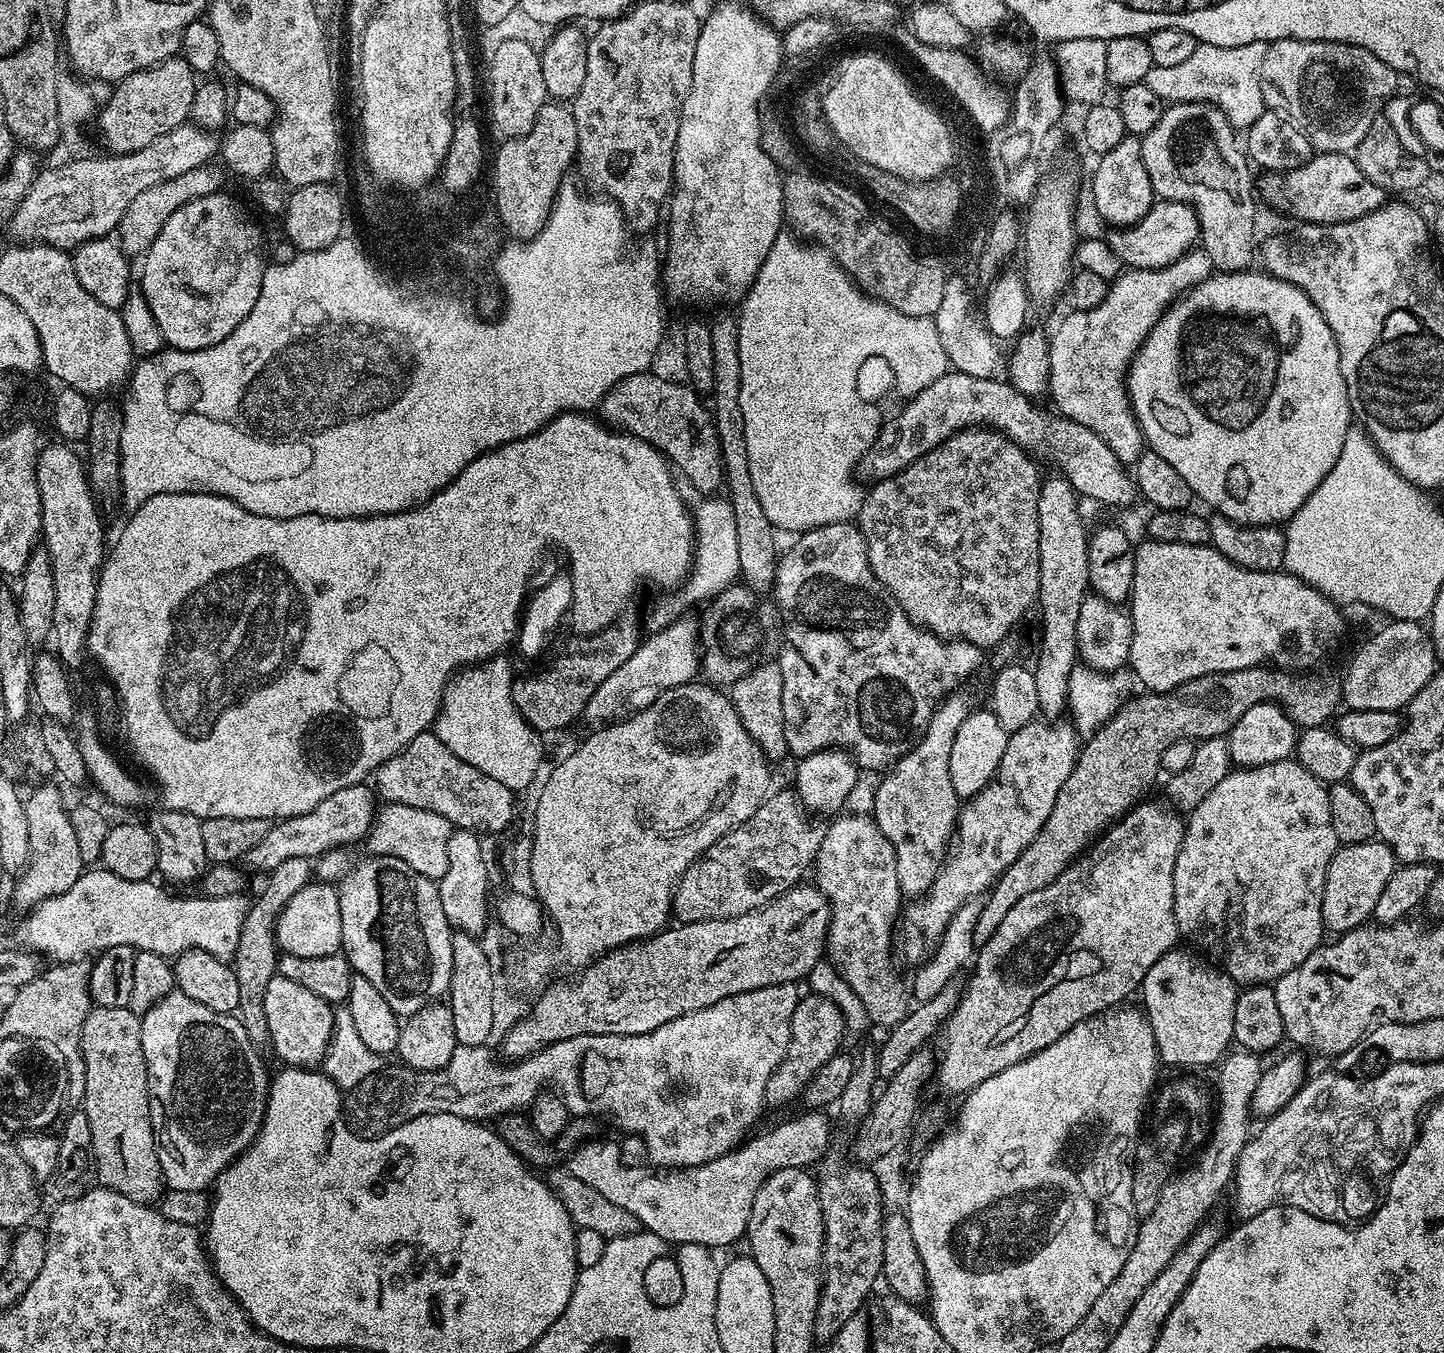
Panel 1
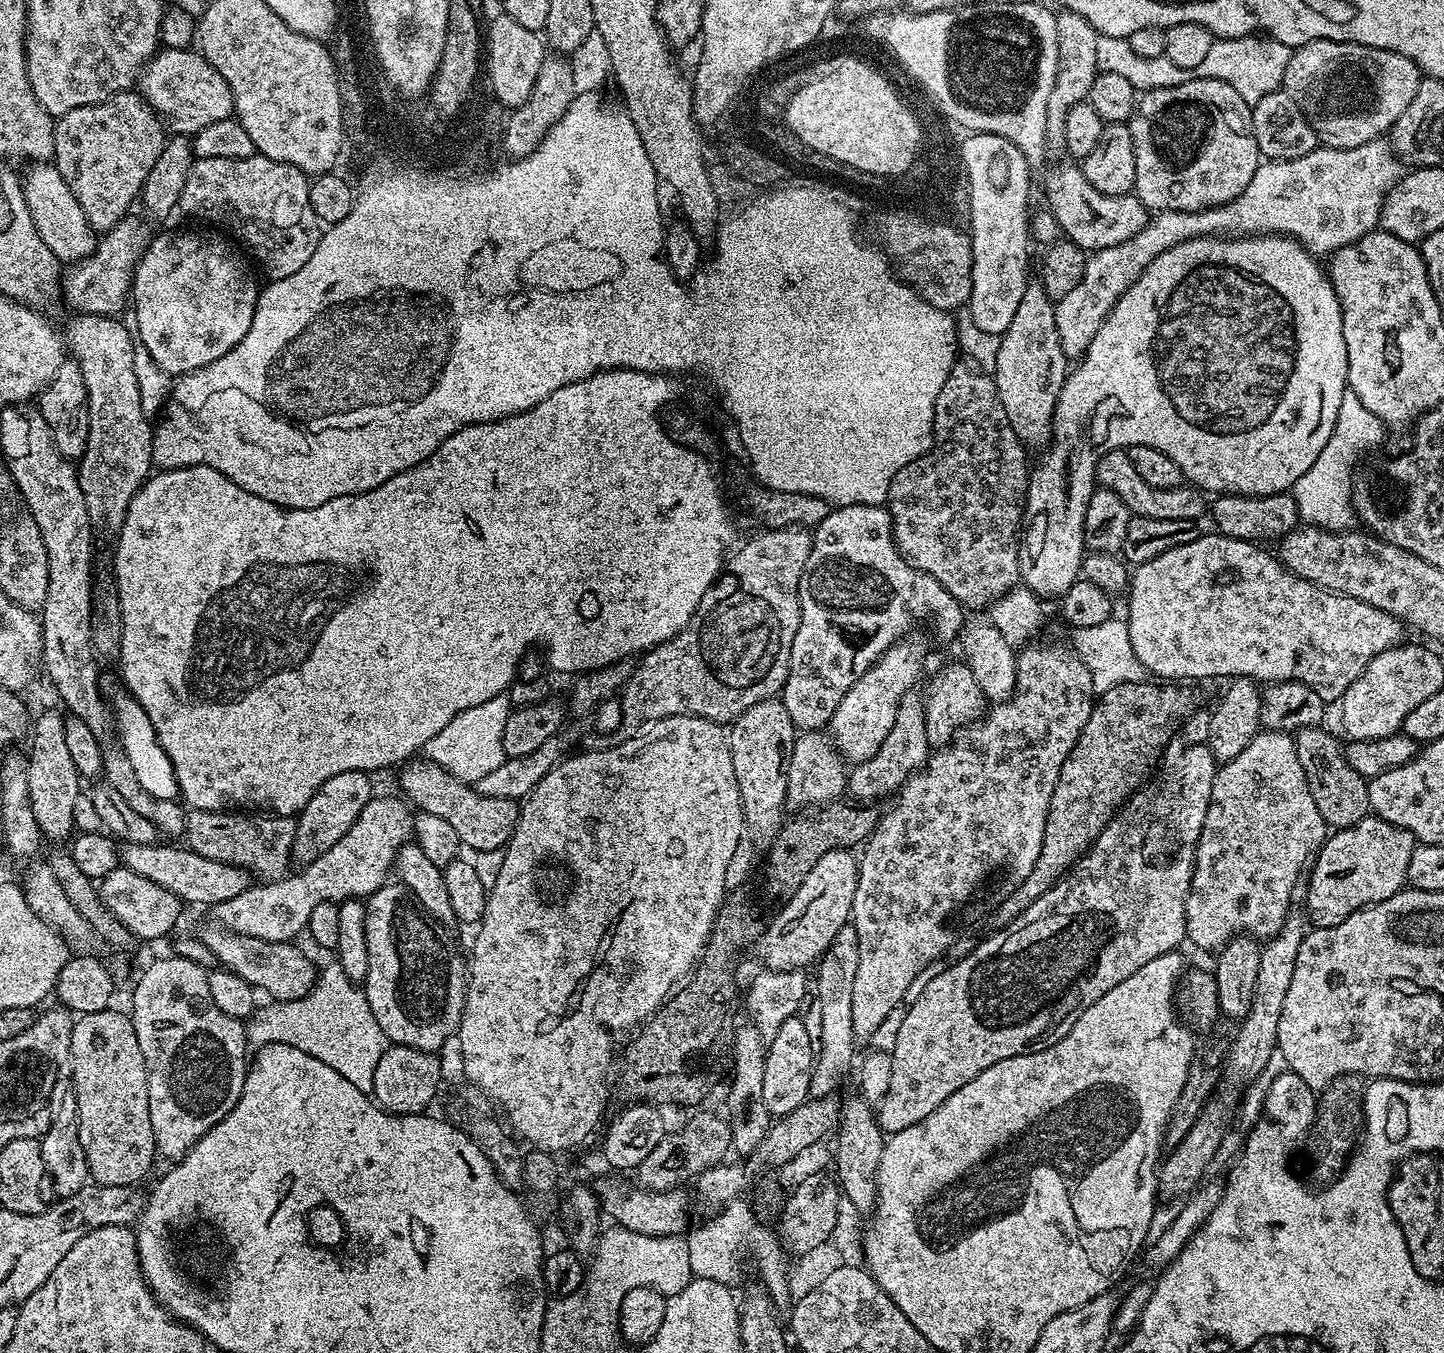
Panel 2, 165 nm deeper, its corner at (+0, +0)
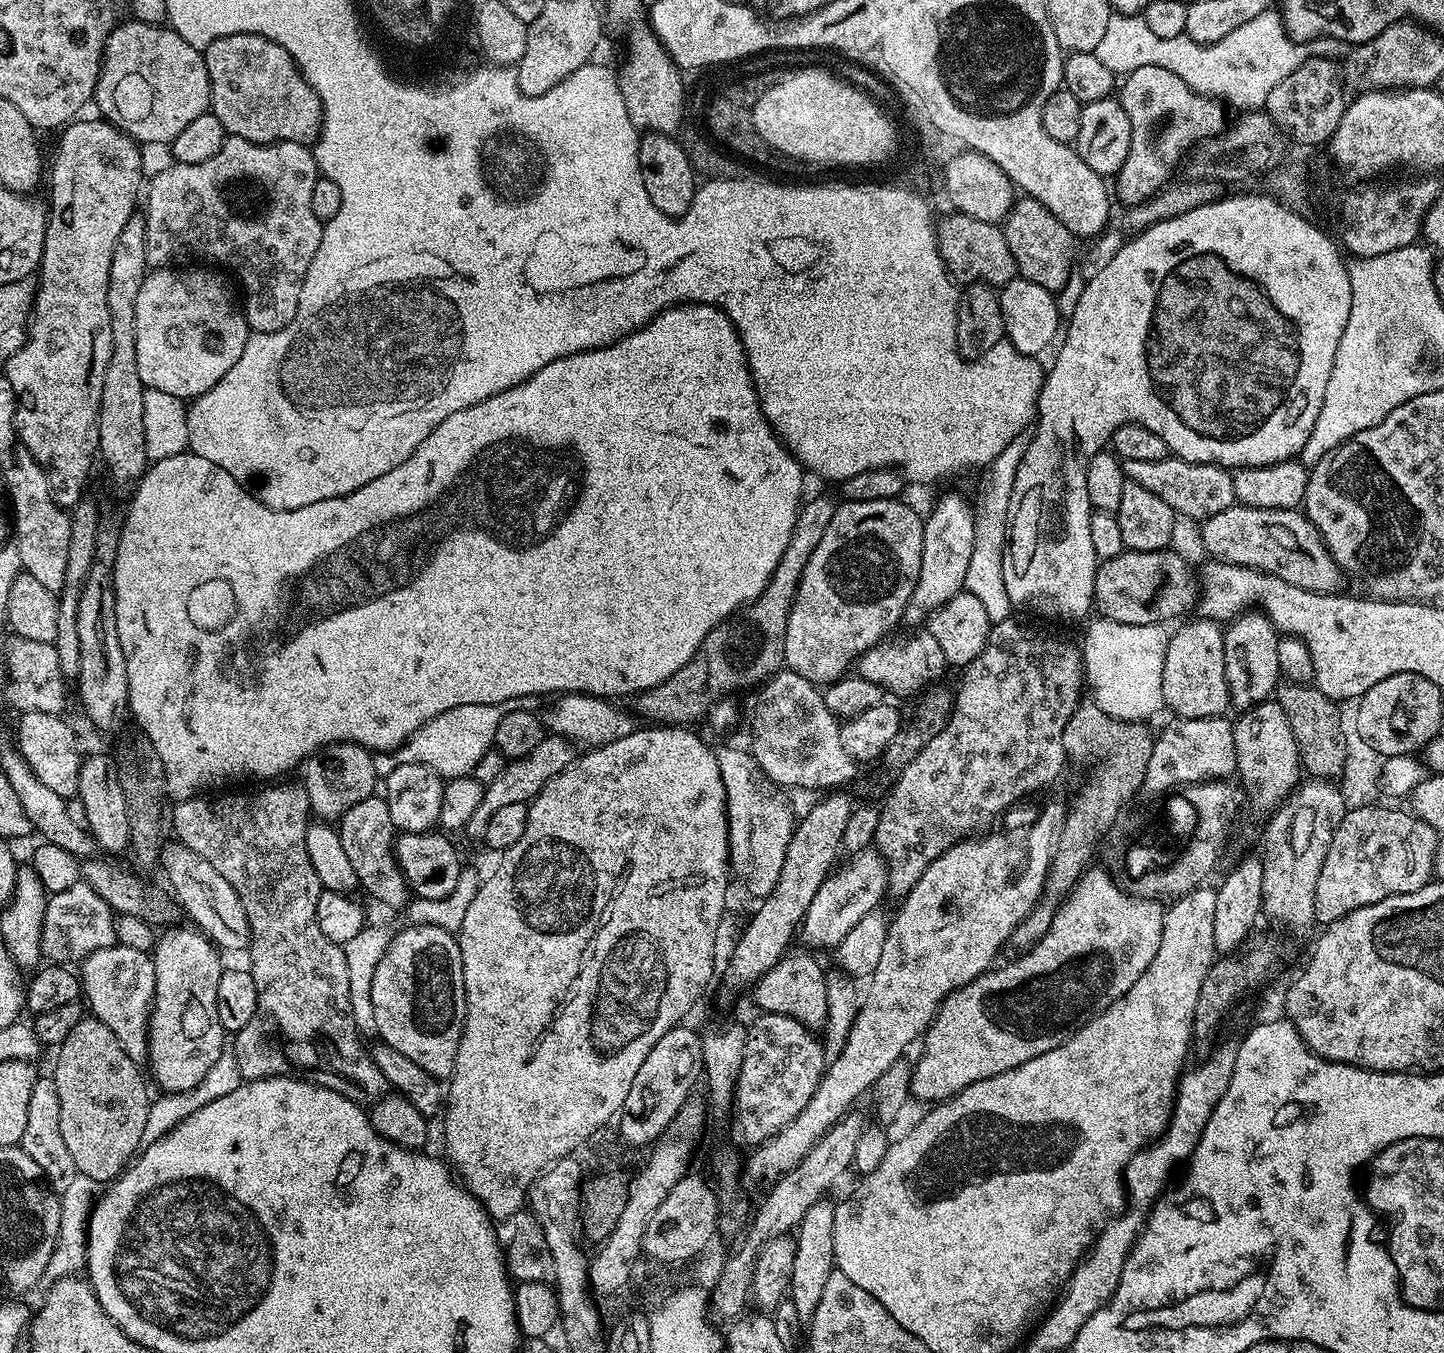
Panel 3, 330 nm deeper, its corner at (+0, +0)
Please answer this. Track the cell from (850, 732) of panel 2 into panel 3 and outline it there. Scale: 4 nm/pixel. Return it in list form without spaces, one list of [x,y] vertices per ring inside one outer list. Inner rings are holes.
[[[948,492],[932,508],[932,513],[924,520],[922,538],[922,566],[918,570],[918,582],[912,591],[910,602],[904,611],[904,620],[916,624],[927,621],[933,612],[950,598],[965,591],[966,570],[969,569],[970,554],[975,540],[975,515],[969,505],[956,492]]]

